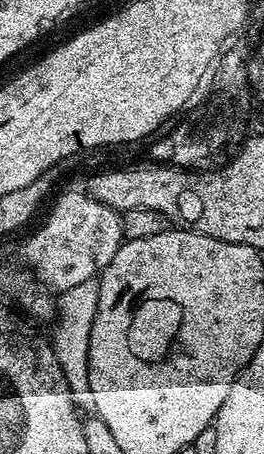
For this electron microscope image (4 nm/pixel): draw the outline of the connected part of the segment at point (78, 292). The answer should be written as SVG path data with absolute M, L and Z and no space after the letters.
M94 278L84 280L84 284L61 291L58 298L58 323L54 326L52 345L54 355L60 364L60 372L64 372L64 380L68 380L68 392L72 392L72 400L79 411L93 411L92 384L88 380L88 344L92 332L92 320L96 320L96 304L100 300L100 288Z

